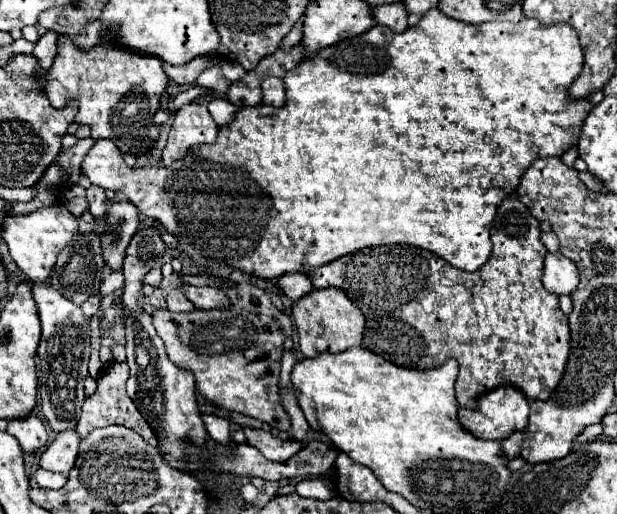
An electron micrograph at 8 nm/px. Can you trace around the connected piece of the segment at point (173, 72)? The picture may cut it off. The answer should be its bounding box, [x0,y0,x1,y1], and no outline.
[163,56,213,86]

